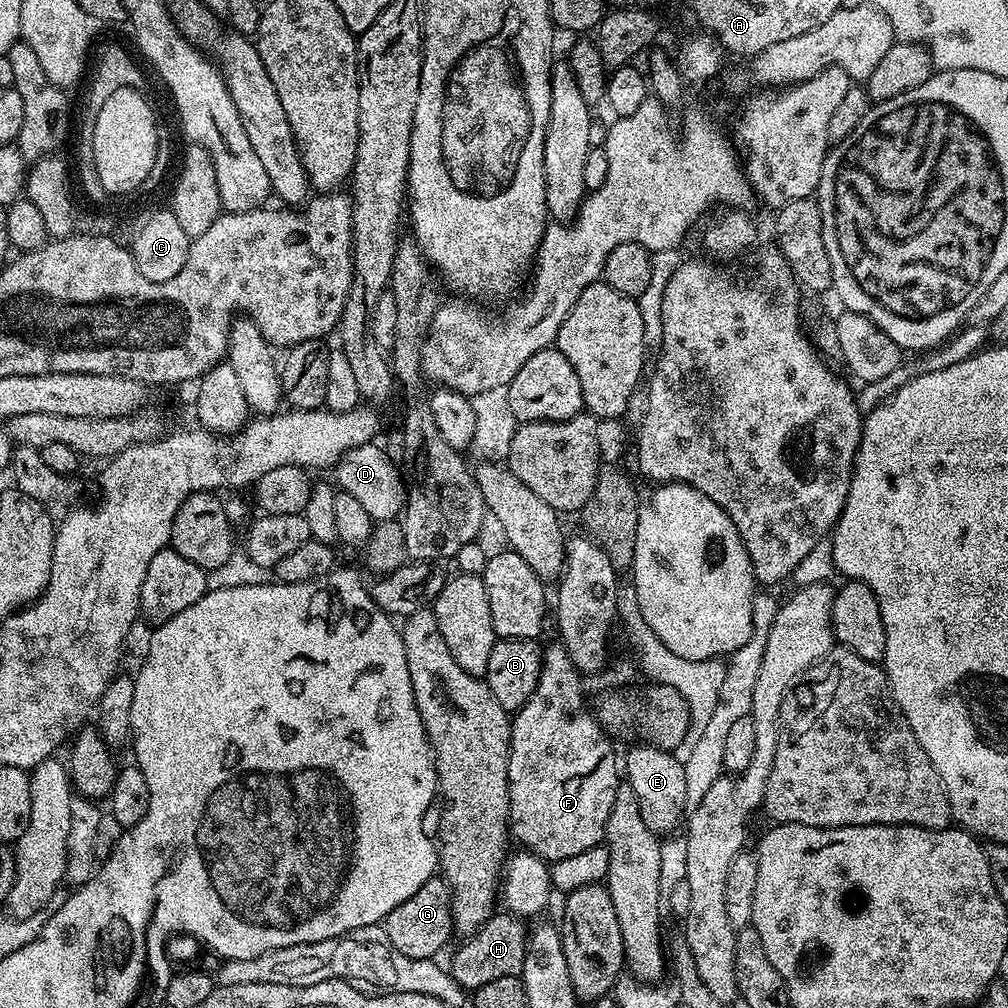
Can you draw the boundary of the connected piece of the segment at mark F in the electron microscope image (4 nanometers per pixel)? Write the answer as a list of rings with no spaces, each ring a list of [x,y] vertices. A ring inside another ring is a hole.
[[[554,642],[544,648],[544,665],[540,668],[540,677],[538,686],[534,694],[522,705],[519,712],[511,717],[512,737],[508,747],[508,793],[510,794],[510,806],[508,807],[508,818],[510,821],[510,832],[513,837],[521,840],[523,847],[539,856],[545,862],[561,860],[562,858],[571,858],[573,854],[582,854],[582,850],[590,850],[594,845],[601,843],[605,839],[604,831],[610,818],[610,806],[614,806],[614,794],[618,777],[616,777],[616,768],[618,772],[618,760],[616,764],[616,752],[613,741],[607,732],[600,727],[600,723],[592,714],[589,701],[584,700],[584,688],[580,685],[582,674],[576,669],[574,662],[568,657],[568,651],[560,642]]]

